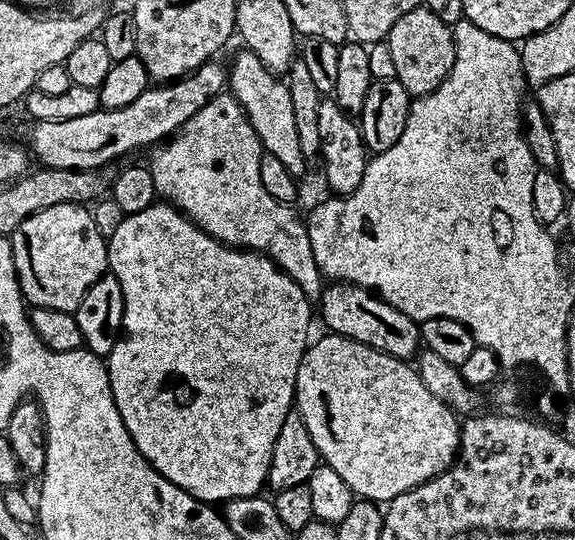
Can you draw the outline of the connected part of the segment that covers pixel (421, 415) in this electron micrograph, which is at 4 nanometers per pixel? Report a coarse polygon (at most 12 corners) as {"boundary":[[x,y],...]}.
{"boundary":[[331,333],[294,407],[377,505],[456,460],[460,423],[411,362]]}

